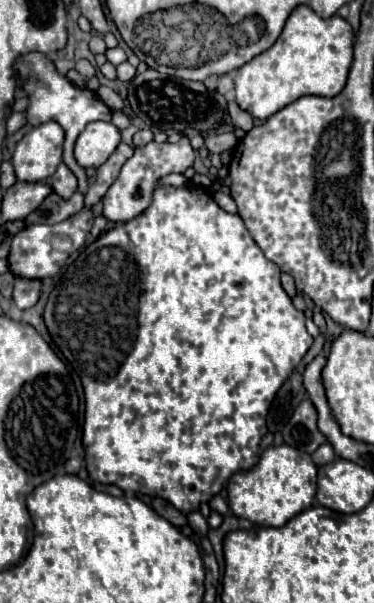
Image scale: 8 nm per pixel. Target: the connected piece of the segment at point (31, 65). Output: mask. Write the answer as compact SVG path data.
M28 53L26 57L22 57L16 63L16 77L20 81L26 79L26 71L28 71L28 95L30 95L28 123L30 125L38 125L38 123L46 123L46 121L56 121L64 129L64 133L66 133L64 161L70 167L70 171L76 175L78 182L77 191L85 195L88 190L88 177L85 169L82 169L76 163L76 159L74 159L74 143L76 143L76 137L84 131L84 127L90 121L98 121L98 119L108 121L112 111L106 107L106 103L102 103L98 97L94 97L94 93L90 89L78 89L64 75L58 75L58 71L54 69L52 61L46 55Z

